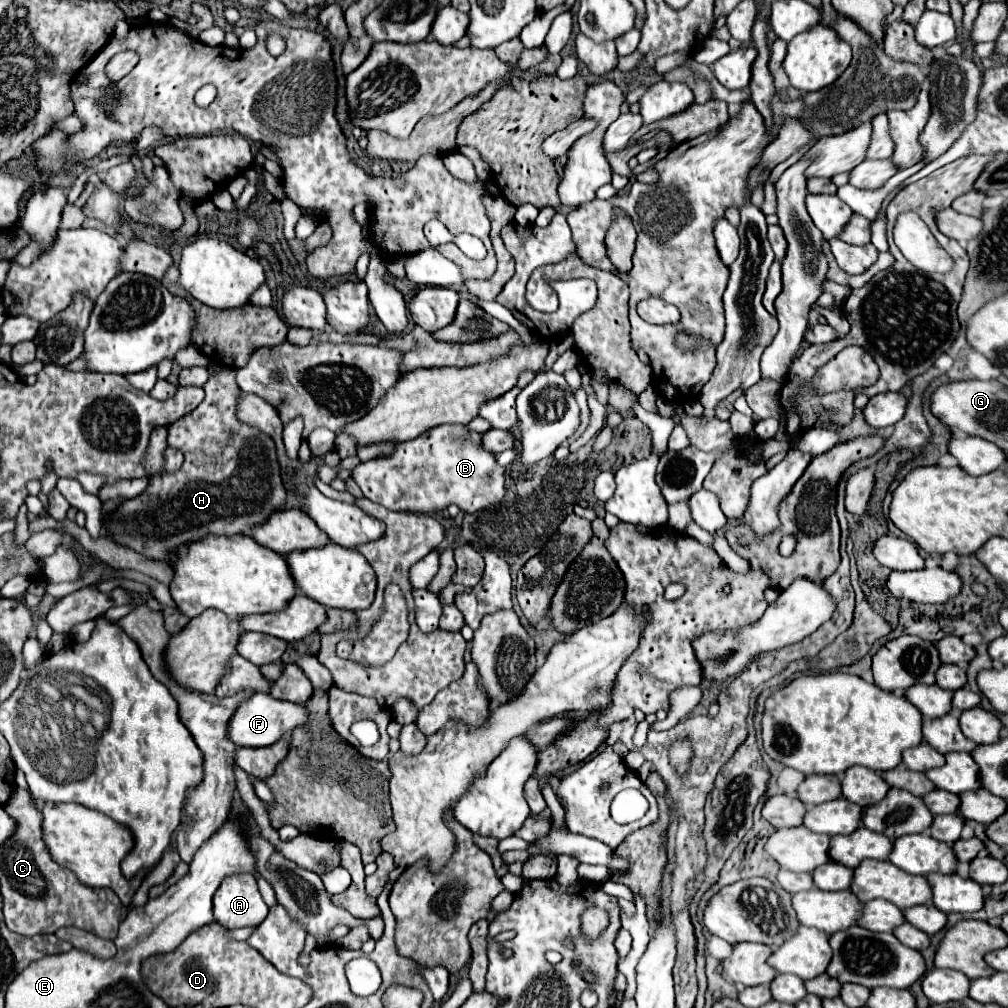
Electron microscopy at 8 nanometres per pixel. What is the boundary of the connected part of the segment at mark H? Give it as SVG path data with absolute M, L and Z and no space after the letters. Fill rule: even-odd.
M236 368L214 370L208 382L202 386L206 392L204 402L184 418L168 426L168 446L184 452L184 464L174 474L160 474L150 478L150 490L126 500L112 516L106 520L106 528L114 542L132 548L148 558L164 560L170 552L180 546L198 542L212 536L234 536L250 534L250 530L270 518L272 512L284 506L286 488L280 478L280 466L276 458L274 440L254 426L246 426L238 420L238 396L240 388L236 384Z

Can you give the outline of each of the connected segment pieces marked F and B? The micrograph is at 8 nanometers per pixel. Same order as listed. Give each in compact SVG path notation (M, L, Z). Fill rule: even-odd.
M254 694L240 704L234 718L230 720L230 738L234 740L236 746L256 746L256 748L272 746L286 734L292 734L294 728L304 726L306 722L308 722L306 706L288 700L276 700L270 694Z
M458 424L436 426L410 442L396 444L388 456L360 462L352 478L368 500L390 510L416 514L432 514L450 504L472 514L502 502L506 494L504 468L496 462L496 456L484 448L478 432Z

